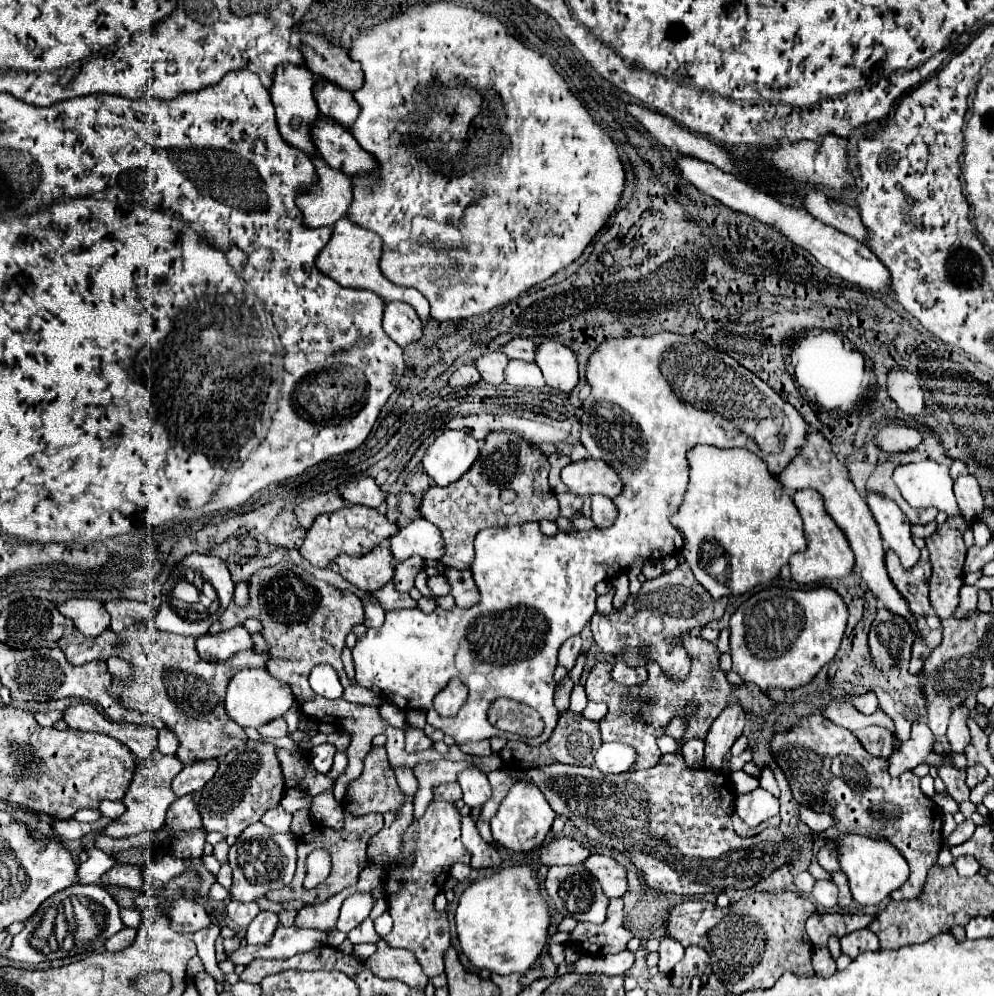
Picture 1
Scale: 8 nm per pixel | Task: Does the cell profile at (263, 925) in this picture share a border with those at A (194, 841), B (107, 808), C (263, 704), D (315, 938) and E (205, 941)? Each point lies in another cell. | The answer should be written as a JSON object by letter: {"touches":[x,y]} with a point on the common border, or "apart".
{"A":"apart","B":"apart","C":"apart","D":{"touches":[268,941]},"E":"apart"}

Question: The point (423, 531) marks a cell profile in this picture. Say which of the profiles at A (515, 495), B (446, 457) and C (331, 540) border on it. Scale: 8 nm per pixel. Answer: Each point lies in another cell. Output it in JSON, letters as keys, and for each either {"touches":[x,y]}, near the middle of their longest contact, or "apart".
{"A":{"touches":[439,534]},"B":"apart","C":{"touches":[397,532]}}

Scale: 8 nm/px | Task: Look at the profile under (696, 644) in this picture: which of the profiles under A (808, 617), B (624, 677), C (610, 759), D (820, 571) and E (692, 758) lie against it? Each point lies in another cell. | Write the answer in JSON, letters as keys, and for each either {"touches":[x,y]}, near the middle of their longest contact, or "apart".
{"A":{"touches":[755,684]},"B":{"touches":[626,685]},"C":{"touches":[626,744]},"D":"apart","E":{"touches":[694,736]}}

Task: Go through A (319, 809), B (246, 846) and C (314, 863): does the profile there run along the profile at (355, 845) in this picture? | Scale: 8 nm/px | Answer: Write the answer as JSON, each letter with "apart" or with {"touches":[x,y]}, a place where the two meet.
{"A":{"touches":[330,827]},"B":{"touches":[294,873]},"C":{"touches":[305,869]}}

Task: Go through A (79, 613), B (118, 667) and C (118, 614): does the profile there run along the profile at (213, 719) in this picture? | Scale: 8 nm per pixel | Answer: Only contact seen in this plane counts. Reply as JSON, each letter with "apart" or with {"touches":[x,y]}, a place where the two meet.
{"A":{"touches":[89,636]},"B":{"touches":[126,662]},"C":{"touches":[114,632]}}

